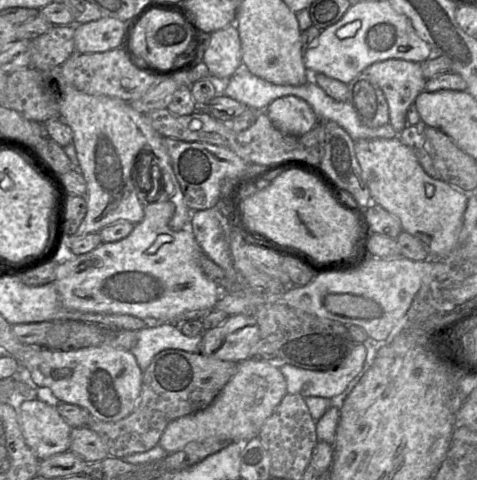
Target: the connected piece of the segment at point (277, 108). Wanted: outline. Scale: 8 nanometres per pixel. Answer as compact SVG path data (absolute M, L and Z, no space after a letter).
M296 96L277 98L264 110L274 127L286 135L302 136L318 124L312 107Z

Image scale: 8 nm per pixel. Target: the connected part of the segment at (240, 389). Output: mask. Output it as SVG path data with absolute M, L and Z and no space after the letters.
M248 358L237 363L237 369L213 402L206 408L171 421L160 437L159 445L167 453L175 453L190 442L201 441L249 441L257 437L265 420L272 414L287 394L286 379L276 363Z

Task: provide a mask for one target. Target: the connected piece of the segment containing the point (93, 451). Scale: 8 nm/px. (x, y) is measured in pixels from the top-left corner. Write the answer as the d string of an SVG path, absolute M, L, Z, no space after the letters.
M87 426L72 428L70 451L79 455L88 464L109 456L107 445L103 439Z

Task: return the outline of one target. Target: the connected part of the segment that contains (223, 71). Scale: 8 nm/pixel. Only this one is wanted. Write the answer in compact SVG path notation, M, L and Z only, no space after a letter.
M235 23L210 34L202 62L208 75L219 79L229 79L241 69L241 41Z

